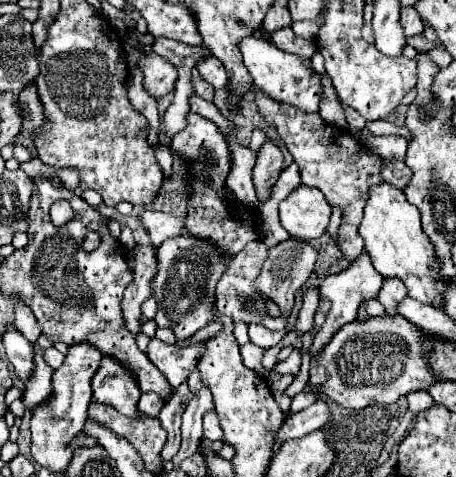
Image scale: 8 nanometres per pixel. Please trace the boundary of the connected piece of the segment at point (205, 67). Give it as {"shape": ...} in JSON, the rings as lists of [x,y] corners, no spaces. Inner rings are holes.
{"shape":[[[210,57],[208,61],[200,61],[200,65],[196,65],[202,79],[208,81],[210,85],[214,85],[216,89],[224,89],[228,91],[228,75],[226,75],[226,69],[222,65],[222,61],[218,61],[216,57]]]}

